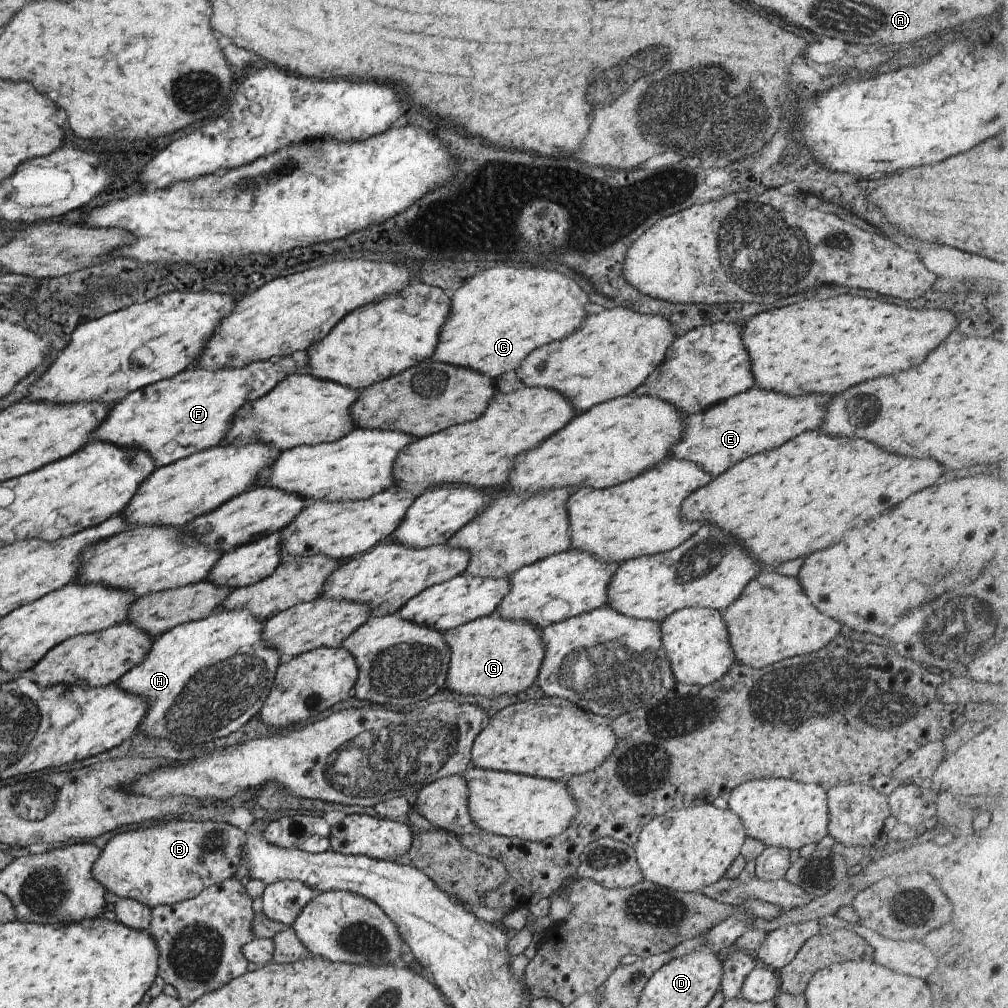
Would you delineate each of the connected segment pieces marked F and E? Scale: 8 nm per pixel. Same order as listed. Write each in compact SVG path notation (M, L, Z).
M290 356L277 359L275 364L268 361L257 361L241 369L221 369L209 371L197 369L193 364L183 371L175 373L171 378L154 382L145 388L129 393L123 401L112 403L107 416L99 426L92 430L87 442L99 441L116 447L145 451L153 460L155 468L171 464L193 453L217 446L224 438L232 423L236 410L263 396L272 389L283 377L295 372L296 366L304 365L294 362Z
M753 386L701 412L684 415L684 431L669 447L667 457L692 462L716 477L744 458L781 446L799 433L817 430L830 398L819 393L790 397Z

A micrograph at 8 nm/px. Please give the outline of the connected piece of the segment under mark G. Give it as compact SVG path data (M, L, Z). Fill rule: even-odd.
M493 611L489 616L476 618L442 633L449 647L450 659L445 686L455 694L495 698L505 694L519 694L529 688L541 664L544 648L540 628L523 621L506 621Z

